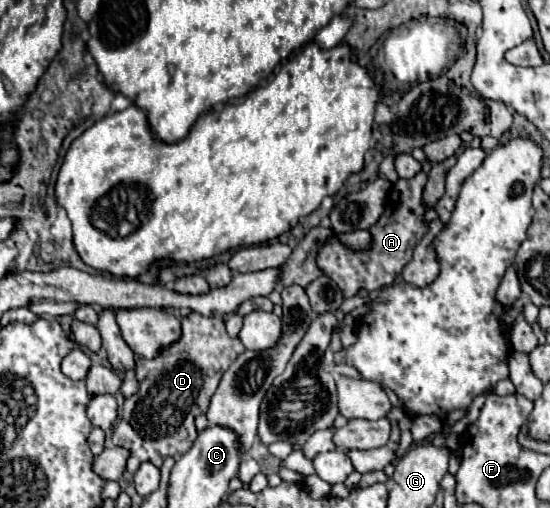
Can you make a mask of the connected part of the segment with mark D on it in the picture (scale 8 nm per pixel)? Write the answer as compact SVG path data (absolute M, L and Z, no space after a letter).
M191 312L189 316L181 318L181 338L177 342L163 348L153 360L139 358L135 362L135 376L137 376L137 382L139 382L139 390L125 400L121 420L113 428L113 434L111 434L111 442L115 446L129 450L127 470L137 470L141 466L141 462L151 462L159 468L163 464L163 458L175 456L175 454L181 456L191 448L191 444L197 436L195 416L207 412L207 404L209 404L211 396L215 394L223 372L227 372L231 362L243 350L245 348L243 348L241 340L231 338L225 332L223 318L217 318L217 316L205 318L205 316L199 316L197 312Z

